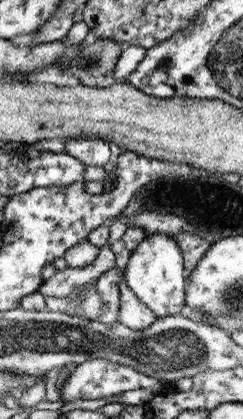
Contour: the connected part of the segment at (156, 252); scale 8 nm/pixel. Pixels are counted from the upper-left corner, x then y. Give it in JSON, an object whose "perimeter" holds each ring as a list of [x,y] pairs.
{"perimeter":[[[147,233],[129,253],[122,274],[125,286],[141,301],[155,318],[180,315],[184,308],[183,259],[175,239],[165,233]]]}

